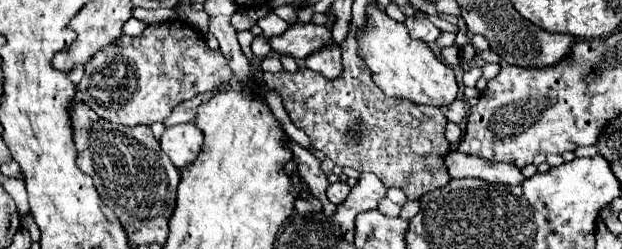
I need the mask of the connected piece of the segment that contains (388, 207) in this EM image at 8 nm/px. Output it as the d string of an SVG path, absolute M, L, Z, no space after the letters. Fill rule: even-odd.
M383 197L383 199L379 201L379 211L381 211L383 215L389 215L389 217L399 217L401 207L399 207L399 205L395 205L393 201L389 201L387 197Z

